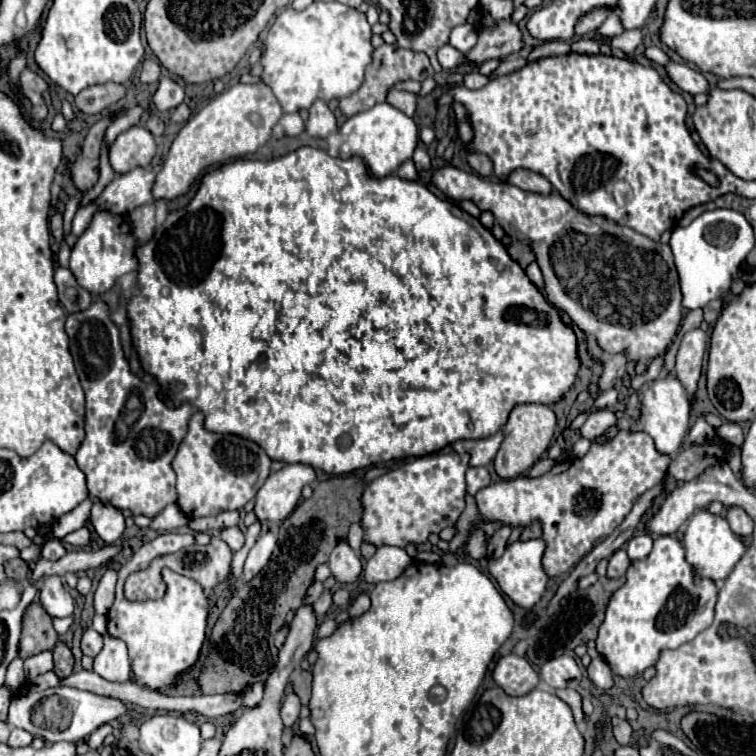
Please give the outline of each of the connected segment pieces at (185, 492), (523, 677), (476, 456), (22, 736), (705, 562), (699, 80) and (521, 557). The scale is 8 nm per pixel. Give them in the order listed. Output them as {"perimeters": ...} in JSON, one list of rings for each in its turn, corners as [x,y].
{"perimeters":[[[[194,411],[188,423],[188,431],[172,461],[176,473],[178,507],[188,519],[210,517],[224,511],[242,511],[268,479],[272,465],[272,459],[254,441],[238,435],[210,433],[202,423],[204,415]]],[[[514,653],[502,657],[496,663],[492,677],[496,685],[500,685],[512,697],[528,695],[540,683],[540,675],[532,669],[532,665],[524,657],[518,657]]],[[[496,433],[488,439],[480,439],[480,441],[456,441],[454,451],[468,453],[470,467],[484,467],[494,459],[500,443],[502,443],[502,433]]],[[[12,729],[8,745],[10,747],[26,747],[26,745],[32,745],[32,739],[34,739],[32,733],[28,733],[24,729]]],[[[696,511],[692,519],[688,521],[686,533],[684,533],[684,549],[686,549],[686,561],[694,569],[696,581],[700,579],[710,579],[714,583],[724,581],[740,561],[740,557],[746,553],[746,547],[742,539],[732,533],[728,521],[720,515],[710,515],[708,511]]],[[[674,61],[666,63],[664,69],[666,69],[668,77],[682,91],[692,93],[692,95],[696,95],[696,93],[708,93],[708,83],[706,83],[706,79],[704,79],[704,75],[700,71],[694,71],[692,67],[688,67],[684,63],[674,63]]],[[[530,539],[530,541],[516,541],[514,545],[508,545],[504,555],[500,559],[490,559],[488,561],[488,569],[492,573],[492,577],[498,581],[500,589],[522,609],[532,609],[544,589],[546,589],[546,581],[548,581],[548,575],[544,573],[542,569],[542,553],[544,553],[544,541],[542,539]]]]}

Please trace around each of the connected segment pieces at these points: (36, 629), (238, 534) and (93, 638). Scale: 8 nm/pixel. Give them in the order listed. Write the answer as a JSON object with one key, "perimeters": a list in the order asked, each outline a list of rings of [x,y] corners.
{"perimeters":[[[[30,603],[22,617],[20,657],[26,659],[44,649],[52,649],[58,641],[58,633],[52,627],[52,617],[40,603]]],[[[238,525],[224,527],[224,529],[220,529],[220,539],[226,541],[232,551],[238,551],[242,547],[242,543],[244,543],[244,533],[240,531]]],[[[92,627],[84,631],[84,635],[82,635],[82,653],[84,653],[84,655],[96,657],[96,655],[100,653],[102,645],[104,645],[104,639],[102,639],[100,633],[92,631]]]]}

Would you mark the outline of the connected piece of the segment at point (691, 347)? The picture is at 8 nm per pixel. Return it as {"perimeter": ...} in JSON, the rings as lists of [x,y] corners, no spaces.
{"perimeter":[[[694,329],[684,335],[676,355],[676,379],[682,383],[682,387],[690,397],[694,397],[696,393],[704,349],[706,349],[706,333],[702,329]]]}

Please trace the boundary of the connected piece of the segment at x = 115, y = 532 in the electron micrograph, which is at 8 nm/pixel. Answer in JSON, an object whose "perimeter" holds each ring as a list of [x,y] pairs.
{"perimeter":[[[100,501],[92,505],[90,523],[92,523],[94,531],[100,535],[100,539],[106,543],[118,541],[124,535],[124,527],[126,527],[122,511],[112,505],[100,503]]]}

